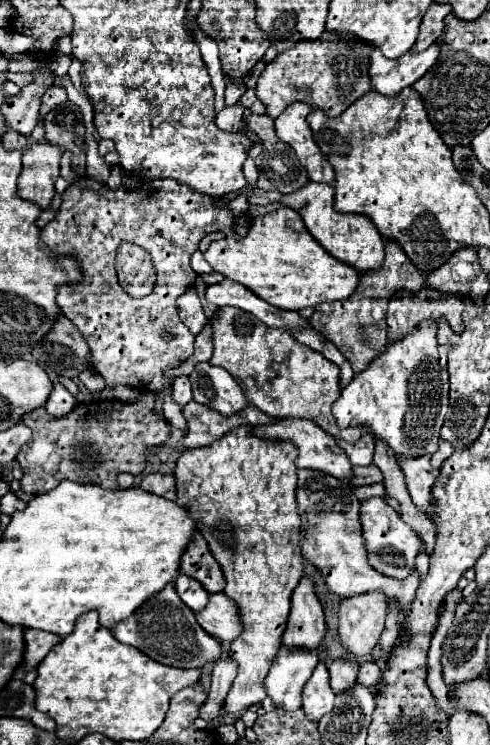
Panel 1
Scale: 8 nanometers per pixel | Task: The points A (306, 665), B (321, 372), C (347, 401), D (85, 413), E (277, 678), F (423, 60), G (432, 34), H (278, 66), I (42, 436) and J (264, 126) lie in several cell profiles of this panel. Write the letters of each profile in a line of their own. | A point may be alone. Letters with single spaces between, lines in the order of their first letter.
A E
B
C
D I
F
G
H
J

